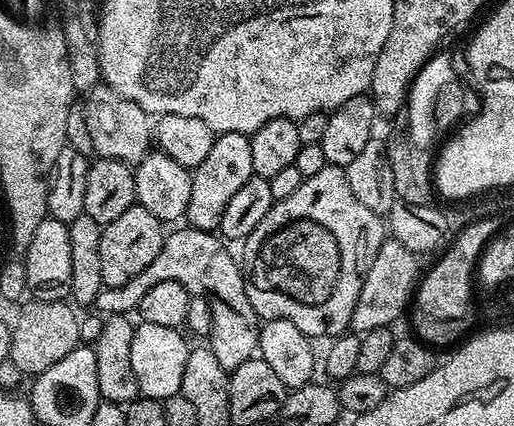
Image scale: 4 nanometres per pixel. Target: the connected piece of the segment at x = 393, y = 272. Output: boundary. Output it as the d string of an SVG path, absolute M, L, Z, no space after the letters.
M386 238L375 256L374 264L367 270L363 280L362 290L358 294L358 301L354 306L351 329L362 335L368 330L391 327L392 322L399 320L408 302L411 303L414 287L417 285L419 259L397 240Z

